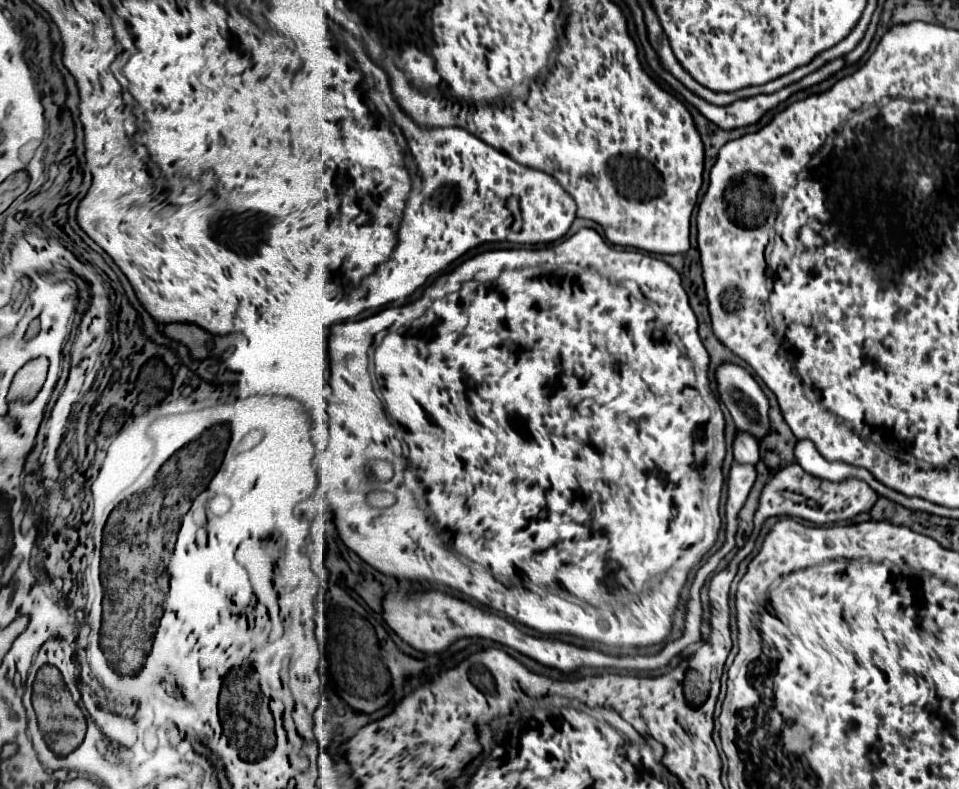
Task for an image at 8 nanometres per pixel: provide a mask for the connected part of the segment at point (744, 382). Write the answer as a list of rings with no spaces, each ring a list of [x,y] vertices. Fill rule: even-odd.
[[[723,362],[715,368],[715,380],[717,380],[717,394],[719,394],[721,402],[727,406],[727,410],[731,412],[737,430],[747,430],[755,438],[761,440],[769,432],[769,416],[767,416],[769,402],[767,402],[763,390],[759,388],[759,384],[753,380],[753,376],[739,364]]]

